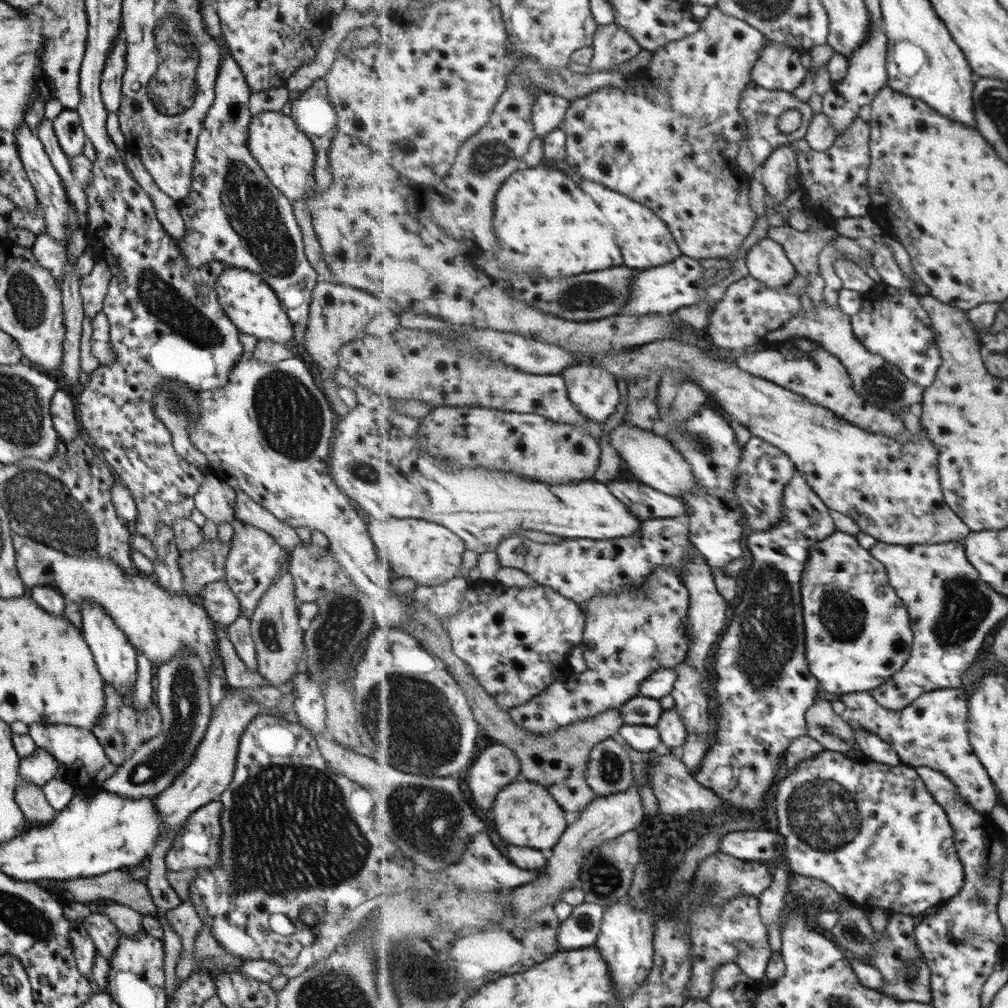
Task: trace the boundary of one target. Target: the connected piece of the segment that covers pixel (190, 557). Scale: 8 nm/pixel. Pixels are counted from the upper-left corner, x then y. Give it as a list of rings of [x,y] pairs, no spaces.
[[[215,538],[211,543],[203,541],[193,551],[179,553],[177,564],[182,574],[182,589],[198,592],[203,585],[224,580],[224,560],[230,541]]]

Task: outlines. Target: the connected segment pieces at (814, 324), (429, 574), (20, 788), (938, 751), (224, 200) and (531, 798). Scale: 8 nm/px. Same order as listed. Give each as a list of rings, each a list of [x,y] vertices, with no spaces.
[[[825,300],[823,303],[813,303],[811,311],[801,311],[778,331],[770,332],[767,339],[779,342],[797,336],[810,337],[811,340],[818,341],[819,345],[835,354],[851,374],[853,387],[861,396],[866,397],[868,403],[876,404],[881,408],[889,408],[891,412],[899,413],[899,416],[904,418],[904,408],[915,410],[918,409],[919,403],[923,402],[925,388],[913,383],[897,365],[867,350],[854,333],[852,317],[845,314],[839,304],[831,304]]]
[[[390,519],[369,520],[366,525],[370,539],[376,547],[375,554],[382,563],[391,556],[391,566],[400,586],[412,578],[418,585],[438,585],[463,574],[463,554],[467,552],[466,542],[456,532],[442,524],[425,519]]]
[[[18,780],[14,790],[14,801],[27,822],[34,820],[39,823],[49,823],[56,813],[47,804],[42,787],[27,781]]]
[[[941,688],[920,696],[909,707],[892,711],[882,707],[870,691],[841,695],[845,704],[842,717],[856,730],[877,734],[902,757],[905,765],[931,767],[946,774],[958,788],[959,794],[979,812],[991,816],[1001,802],[994,780],[971,744],[968,719],[970,695],[965,688]]]
[[[223,53],[214,82],[214,99],[207,109],[197,135],[190,174],[190,191],[178,201],[184,231],[176,241],[179,252],[184,256],[189,268],[197,268],[210,260],[216,260],[225,266],[241,268],[259,275],[276,294],[283,312],[291,321],[292,338],[299,347],[302,347],[316,273],[303,254],[301,233],[291,213],[290,201],[279,194],[267,180],[261,167],[247,149],[247,129],[252,117],[248,111],[249,95],[249,87],[237,63],[229,53]]]
[[[523,776],[499,791],[490,811],[496,823],[496,831],[504,841],[507,840],[505,843],[508,846],[528,847],[543,852],[549,852],[562,840],[569,827],[565,813],[562,805],[543,785]]]

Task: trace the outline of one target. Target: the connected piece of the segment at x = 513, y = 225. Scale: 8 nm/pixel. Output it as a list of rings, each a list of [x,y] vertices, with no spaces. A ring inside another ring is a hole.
[[[541,163],[515,171],[503,183],[495,201],[494,229],[502,246],[500,260],[519,272],[535,273],[549,278],[577,276],[583,272],[597,272],[624,265],[613,224],[609,224],[599,204],[591,200],[591,196],[585,194],[581,188],[577,181],[554,165],[546,166]]]

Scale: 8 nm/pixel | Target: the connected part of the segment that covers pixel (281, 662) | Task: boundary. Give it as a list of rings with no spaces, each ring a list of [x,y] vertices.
[[[287,566],[287,570],[279,571],[275,580],[265,589],[249,617],[250,637],[254,644],[256,658],[256,672],[267,681],[269,686],[287,684],[303,665],[303,631],[297,624],[298,616],[295,598],[294,580]]]

